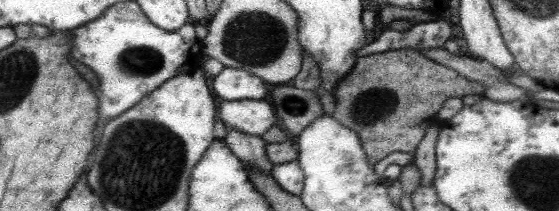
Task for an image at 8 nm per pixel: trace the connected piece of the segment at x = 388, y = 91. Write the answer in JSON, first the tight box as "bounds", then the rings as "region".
{"bounds":[332,47,484,166],"region":[[[405,47],[358,57],[350,73],[338,82],[332,116],[357,133],[368,163],[375,166],[391,152],[413,153],[426,128],[437,121],[438,112],[447,99],[468,94],[482,96],[484,86],[423,56],[414,48]]]}

